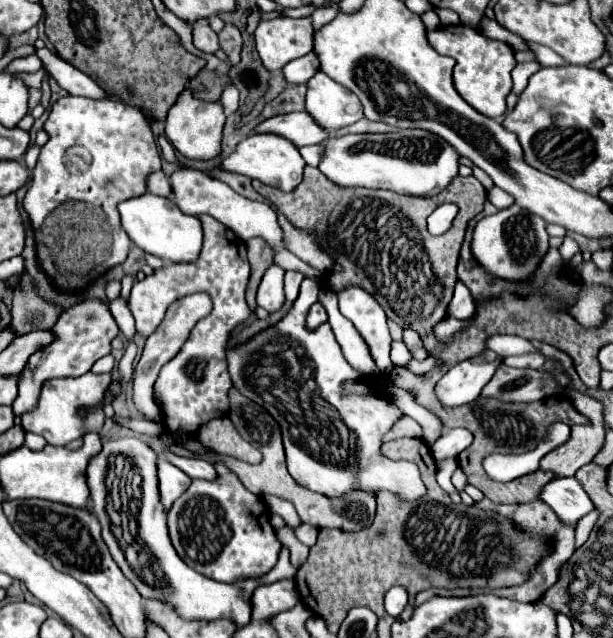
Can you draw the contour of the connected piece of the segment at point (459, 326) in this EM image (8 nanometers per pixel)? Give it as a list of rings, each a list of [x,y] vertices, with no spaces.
[[[446,317],[434,327],[434,334],[440,342],[450,342],[452,337],[462,331],[468,325],[468,320],[456,320],[453,317]]]

